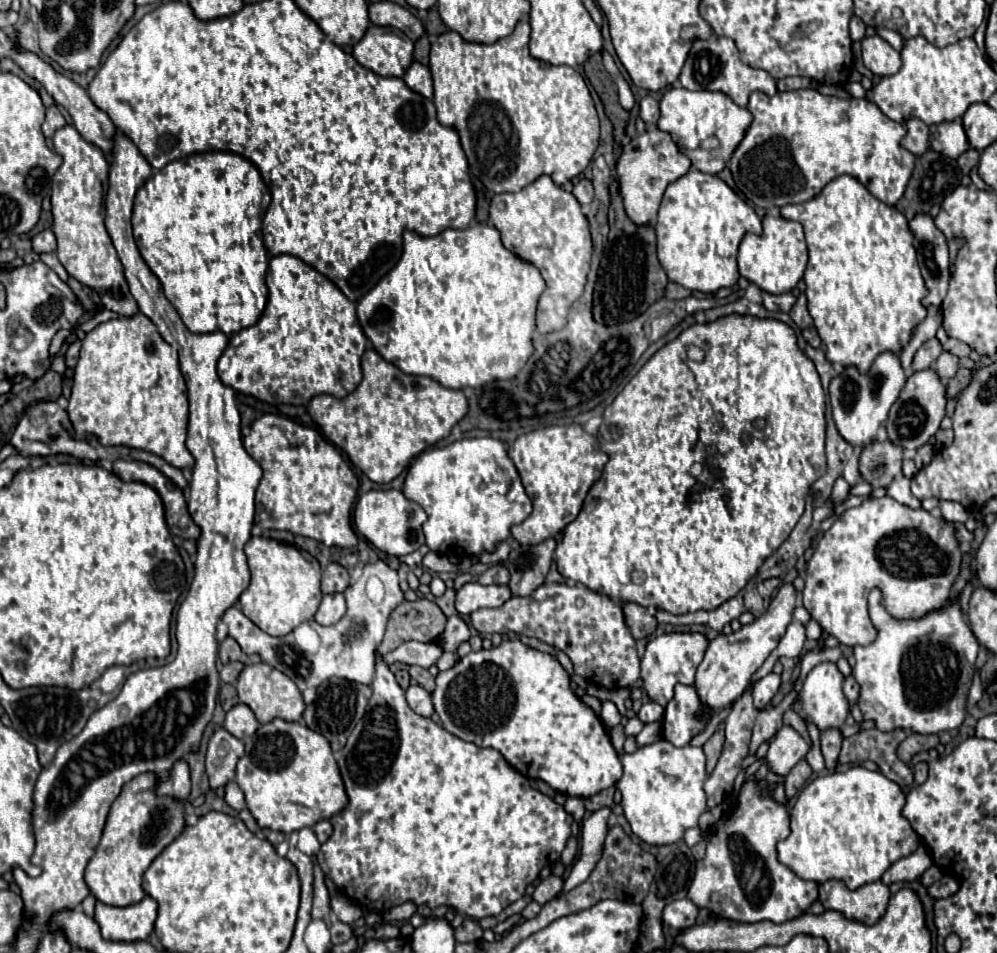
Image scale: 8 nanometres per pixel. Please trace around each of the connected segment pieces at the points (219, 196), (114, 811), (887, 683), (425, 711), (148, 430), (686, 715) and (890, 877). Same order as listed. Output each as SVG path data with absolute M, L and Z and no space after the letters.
M201 151L171 161L137 191L131 217L137 247L191 333L221 331L231 335L259 321L269 293L265 283L269 253L261 235L261 215L269 203L271 193L259 169L231 151Z
M141 773L123 787L121 795L111 805L103 837L85 869L85 881L91 893L107 905L127 907L139 903L145 897L141 887L143 873L151 861L185 829L183 801L157 795L155 789L155 773Z
M873 589L869 593L869 617L871 623L877 629L877 637L869 645L855 645L855 667L853 675L857 683L861 685L861 697L859 697L859 709L863 713L863 719L873 719L877 723L877 729L891 731L891 729L911 729L915 733L939 733L957 729L965 719L965 701L971 687L971 679L975 673L975 659L979 651L979 643L971 631L971 625L967 623L965 613L961 611L959 597L949 599L943 609L935 609L931 613L925 613L921 619L897 619L887 613L883 607L883 597L879 589Z
M409 685L409 689L405 691L405 697L407 697L407 703L409 707L421 715L421 717L431 717L433 715L433 703L431 703L431 695L419 687L419 685Z
M135 313L129 319L111 319L99 323L81 341L81 355L73 375L73 391L69 399L69 419L77 437L95 435L101 445L125 445L131 449L143 449L157 457L163 457L177 469L193 467L195 459L185 447L187 437L187 385L179 369L175 349L159 335L155 323L143 313Z
M675 685L675 695L663 713L663 737L683 747L705 729L711 715L713 709L703 705L695 685Z
M919 845L919 849L899 861L895 861L881 877L885 885L891 885L895 881L913 881L917 879L925 869L931 867L931 855L925 845Z

